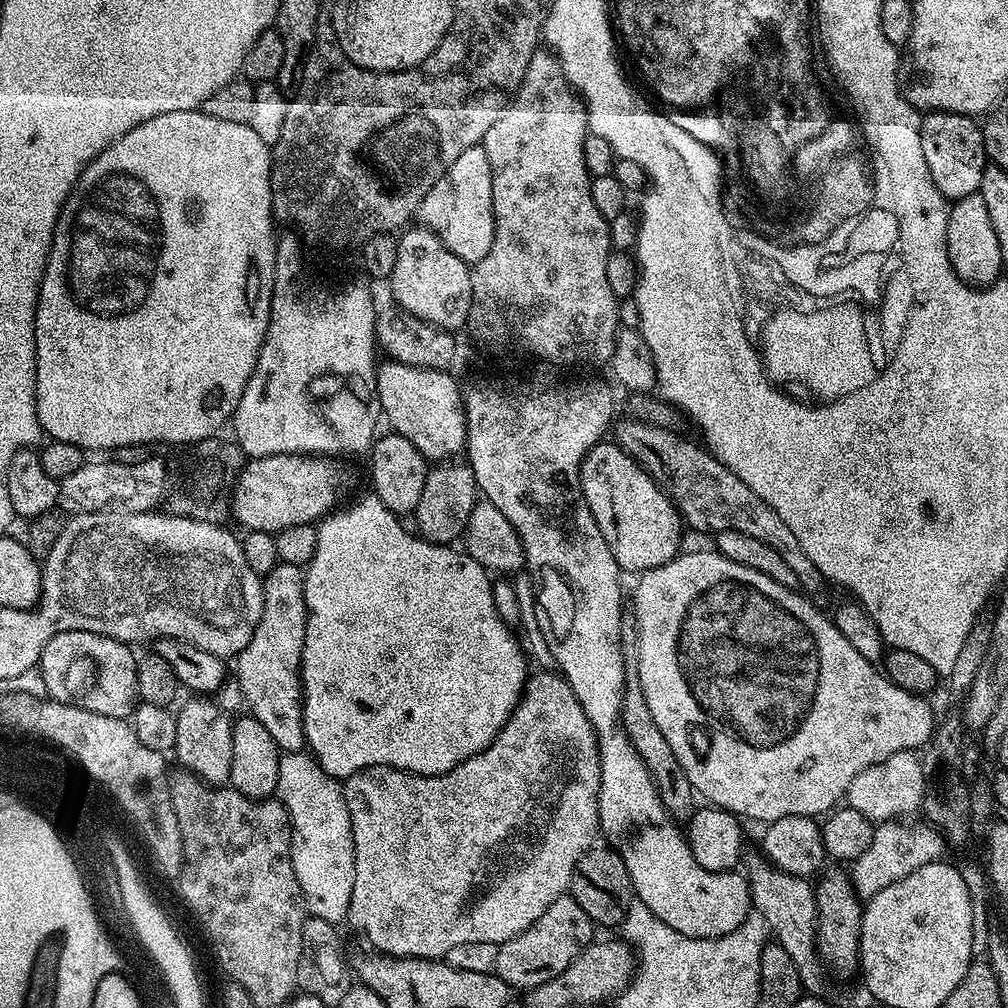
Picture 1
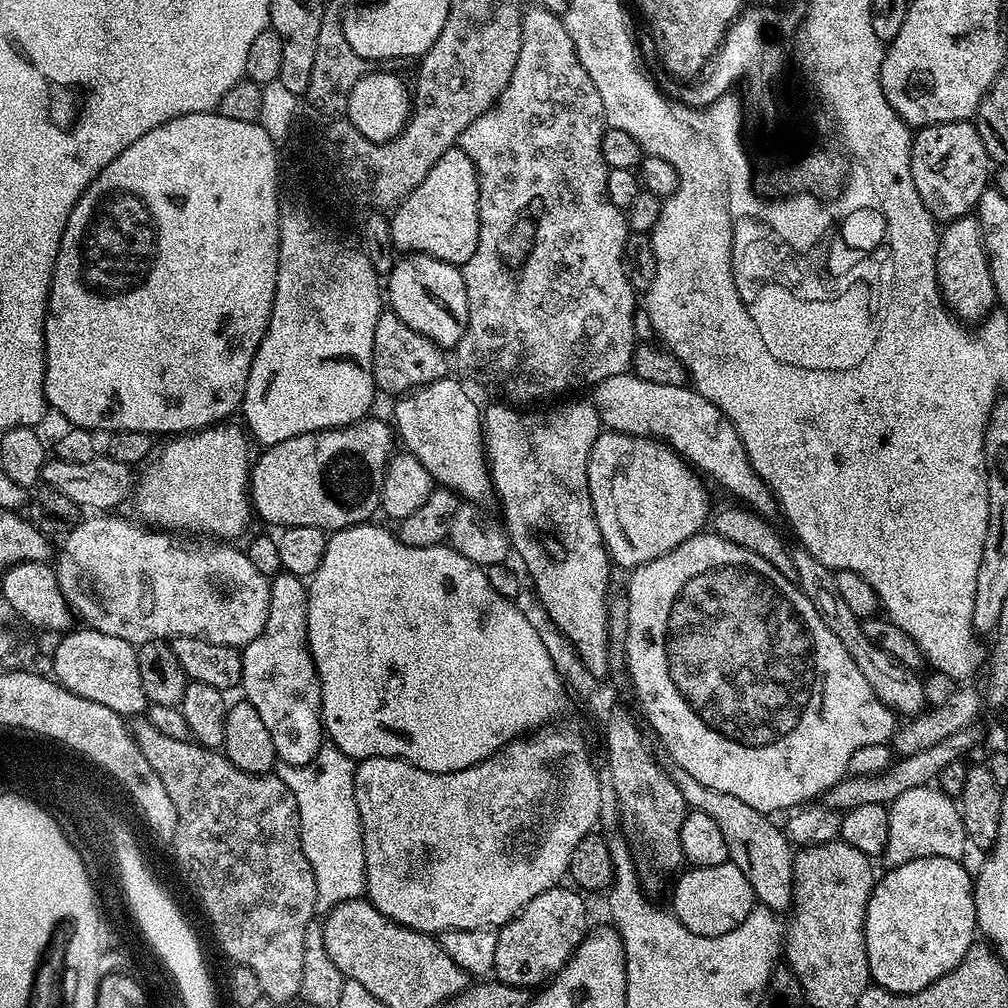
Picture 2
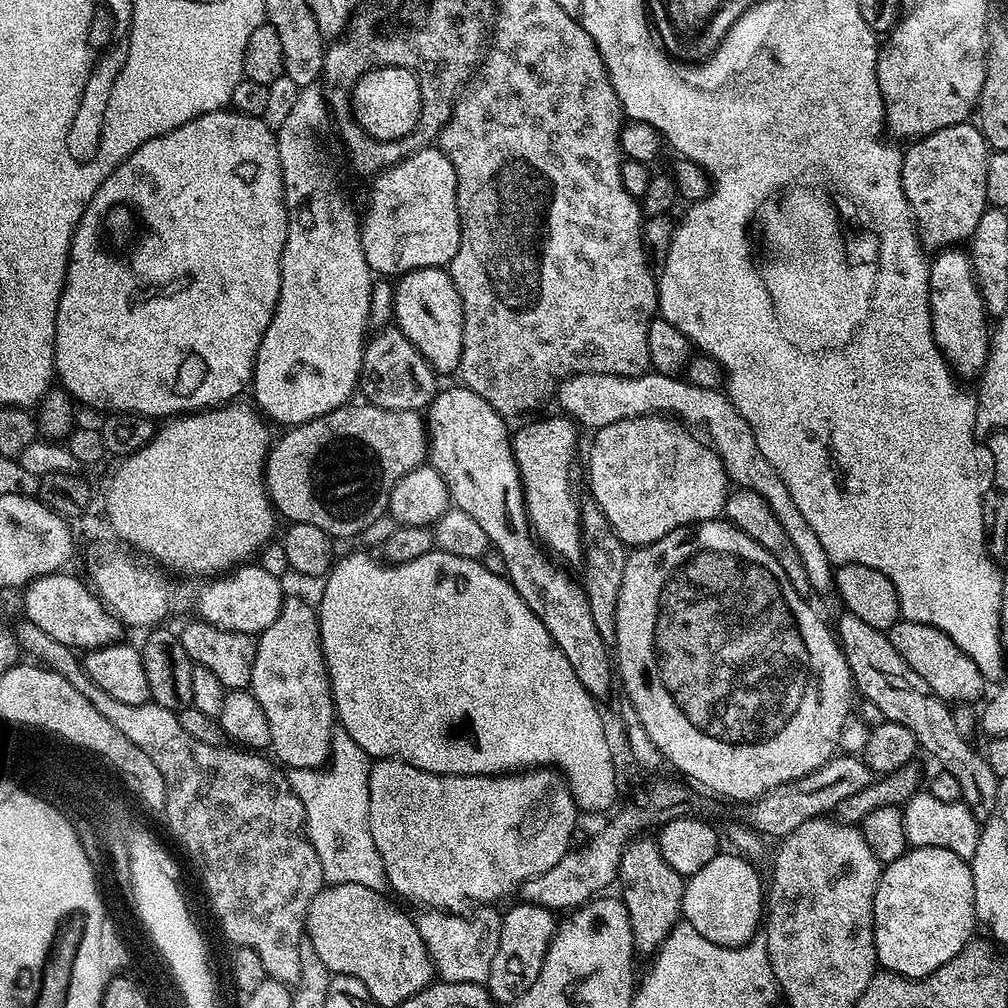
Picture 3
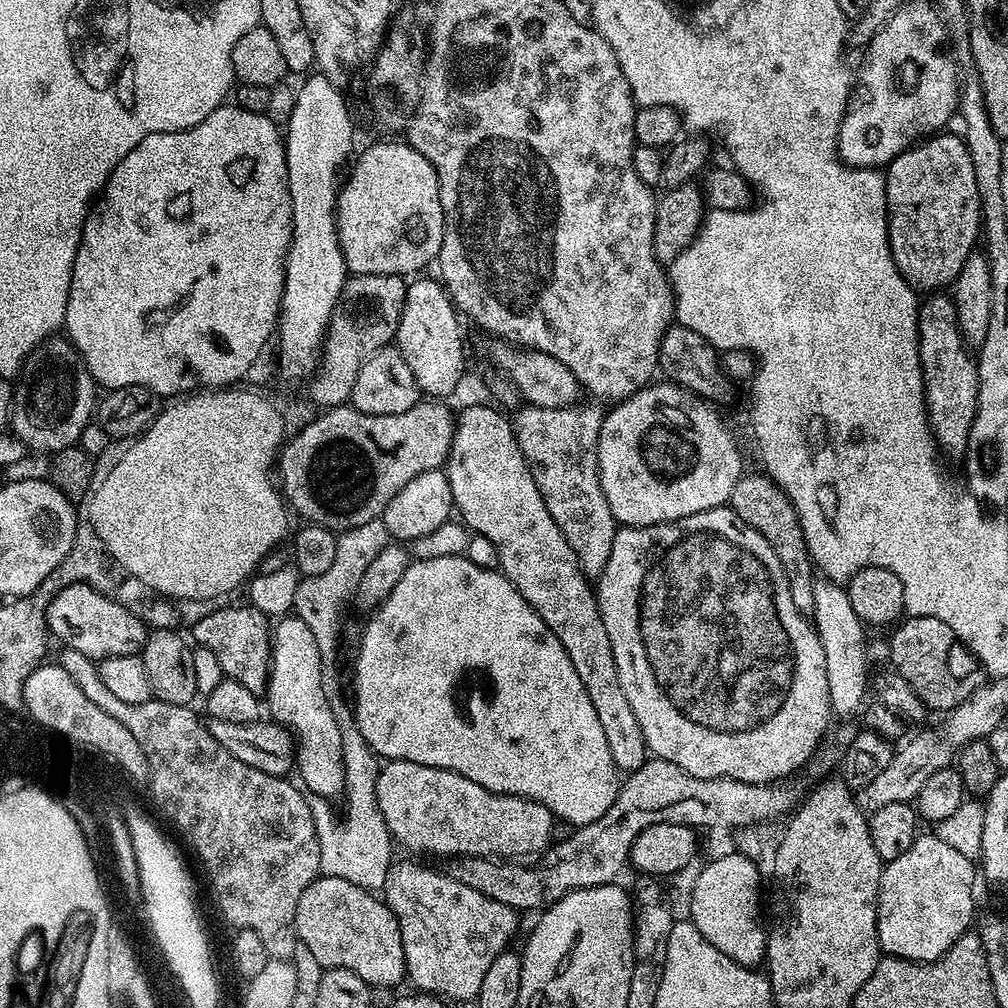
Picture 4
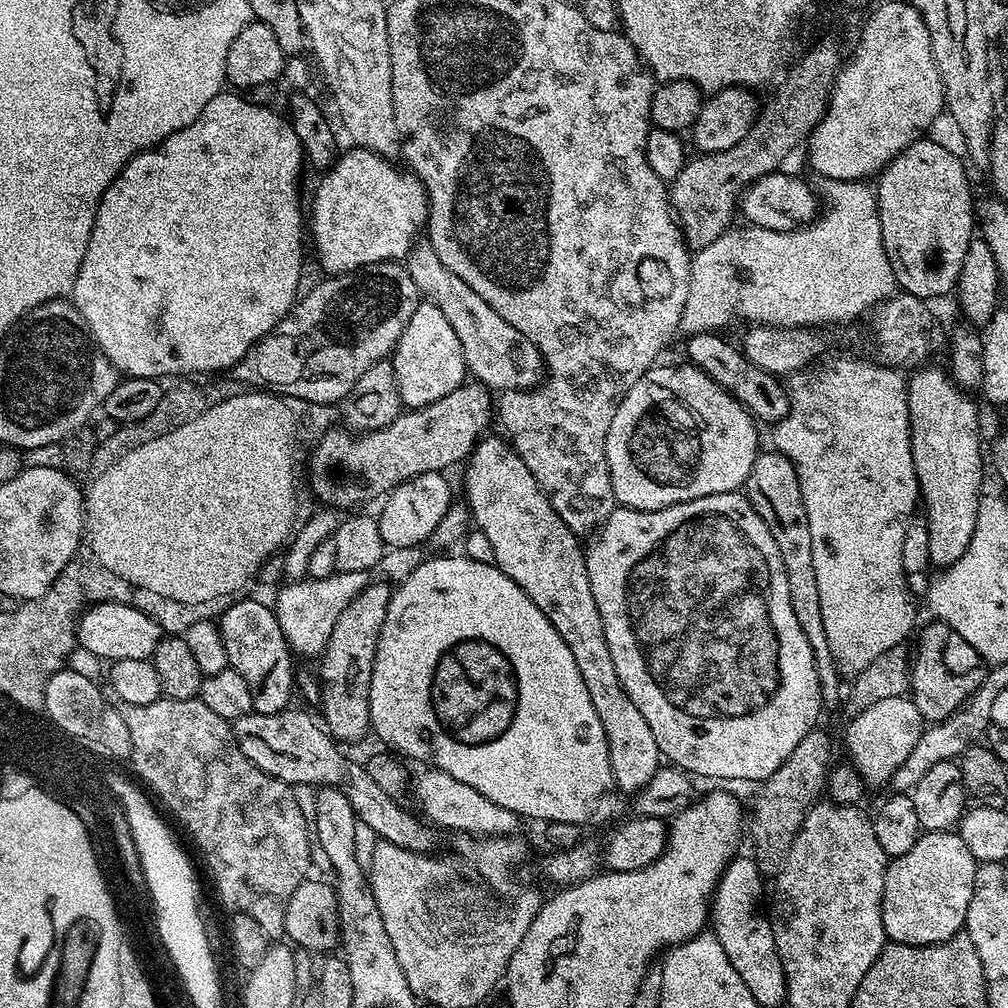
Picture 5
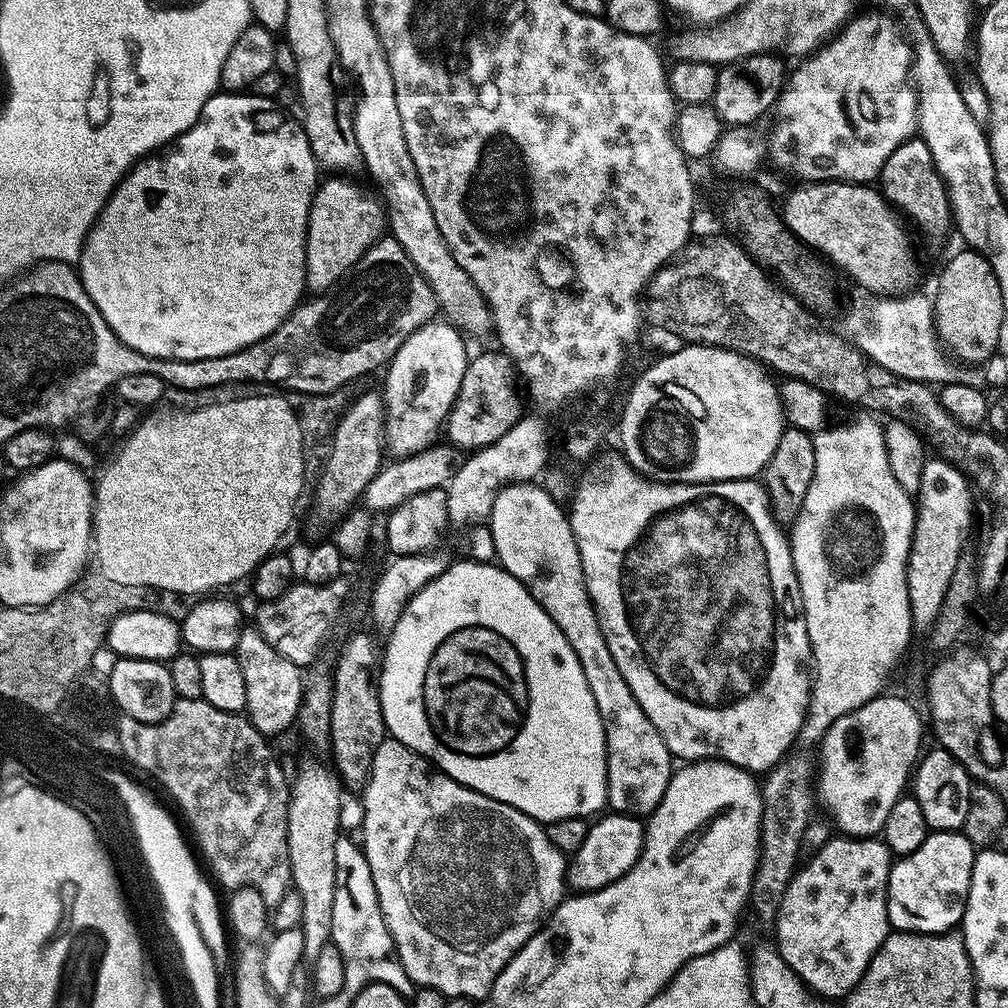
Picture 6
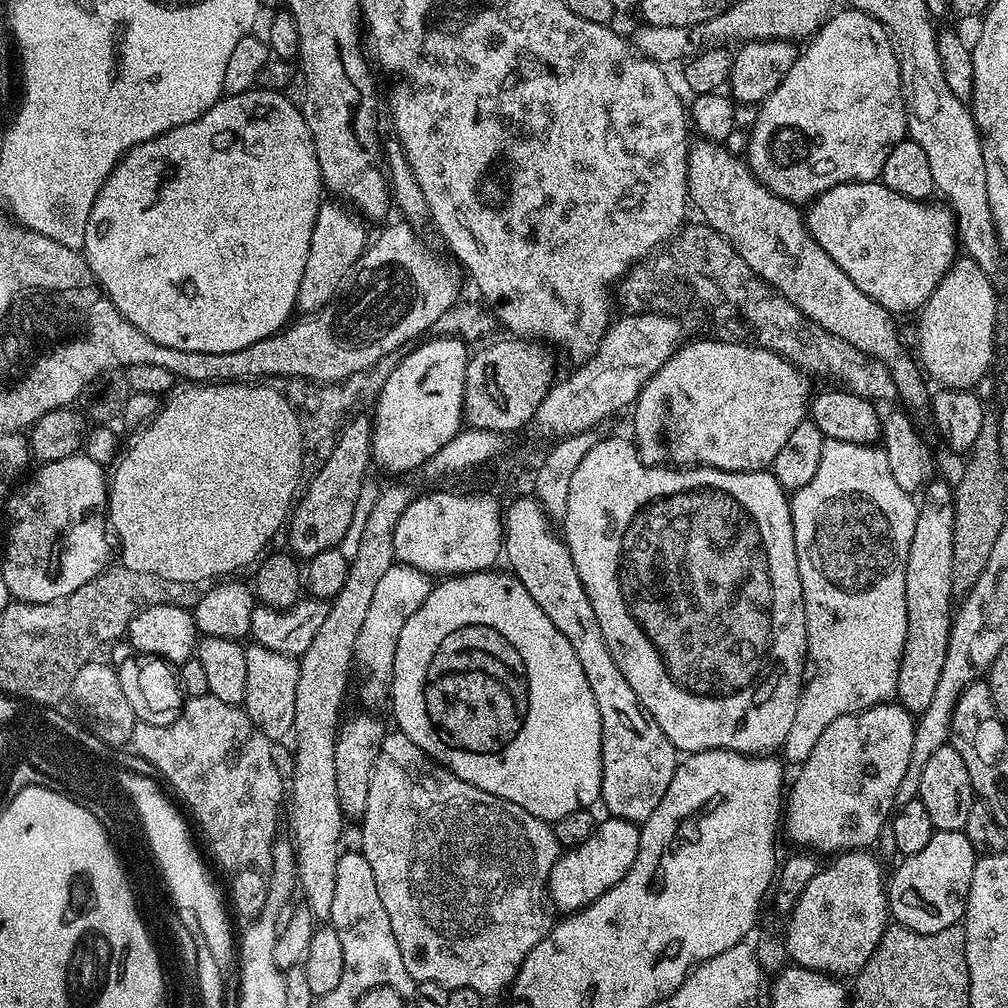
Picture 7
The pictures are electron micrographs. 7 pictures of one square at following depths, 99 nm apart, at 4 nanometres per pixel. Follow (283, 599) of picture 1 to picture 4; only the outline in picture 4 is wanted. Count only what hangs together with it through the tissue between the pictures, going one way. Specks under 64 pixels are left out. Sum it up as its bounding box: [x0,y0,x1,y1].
[266,614,344,798]

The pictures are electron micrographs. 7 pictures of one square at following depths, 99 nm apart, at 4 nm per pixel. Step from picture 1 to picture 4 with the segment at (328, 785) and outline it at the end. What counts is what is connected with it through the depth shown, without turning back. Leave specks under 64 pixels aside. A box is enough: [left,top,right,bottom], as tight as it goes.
[308,702,394,890]

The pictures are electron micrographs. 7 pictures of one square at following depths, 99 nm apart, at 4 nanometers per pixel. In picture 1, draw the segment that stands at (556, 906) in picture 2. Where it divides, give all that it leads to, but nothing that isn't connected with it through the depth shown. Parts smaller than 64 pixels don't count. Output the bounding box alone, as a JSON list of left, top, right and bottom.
[495,894,594,990]

